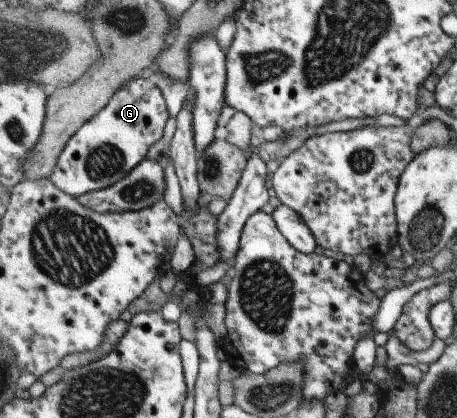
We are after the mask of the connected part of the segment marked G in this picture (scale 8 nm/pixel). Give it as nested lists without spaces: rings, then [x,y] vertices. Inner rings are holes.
[[[153,77],[133,78],[71,138],[50,179],[59,190],[76,199],[83,194],[113,186],[123,180],[133,168],[137,168],[141,160],[145,160],[149,148],[155,142],[163,140],[169,118],[167,100],[156,80]]]

